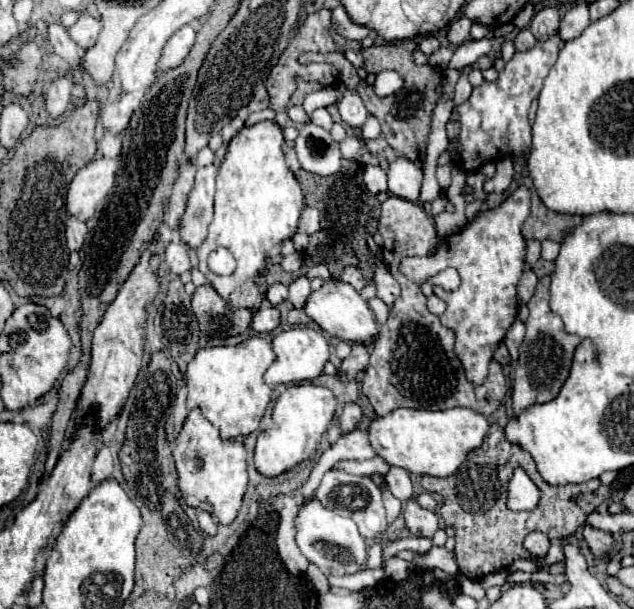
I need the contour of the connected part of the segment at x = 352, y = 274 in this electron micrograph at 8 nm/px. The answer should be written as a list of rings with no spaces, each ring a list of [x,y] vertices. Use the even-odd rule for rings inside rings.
[[[345,267],[345,269],[343,269],[343,273],[341,273],[341,279],[343,279],[345,283],[351,283],[357,291],[359,291],[361,287],[365,287],[365,285],[367,285],[367,281],[363,279],[363,275],[359,273],[359,269],[357,269],[357,267]]]

